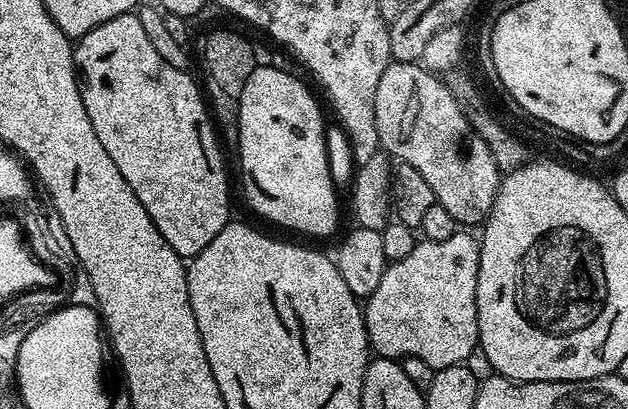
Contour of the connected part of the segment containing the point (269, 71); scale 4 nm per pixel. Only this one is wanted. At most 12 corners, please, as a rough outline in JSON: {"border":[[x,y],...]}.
{"border":[[289,71],[239,97],[245,195],[265,219],[329,235],[325,123]]}

